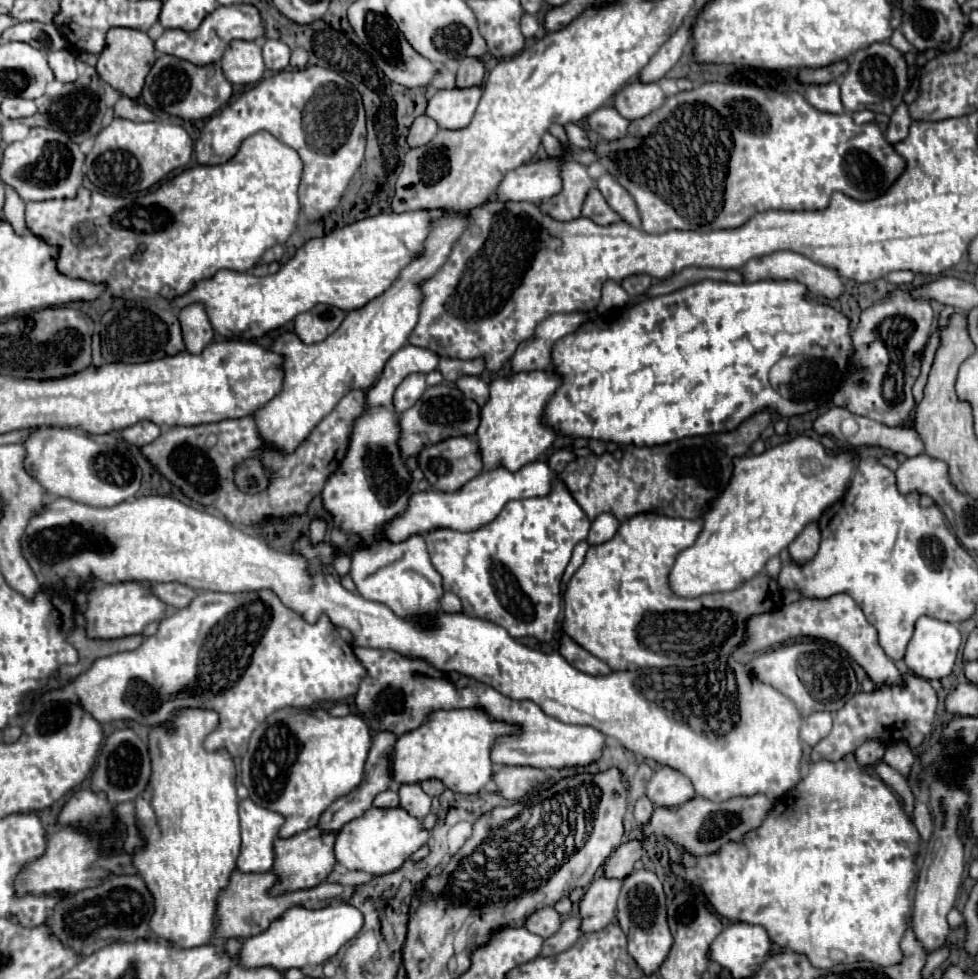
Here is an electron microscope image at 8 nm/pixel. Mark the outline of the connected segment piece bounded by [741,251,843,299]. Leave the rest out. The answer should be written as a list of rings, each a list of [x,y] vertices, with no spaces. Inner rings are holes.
[[[777,251],[777,253],[771,253],[771,255],[765,255],[765,257],[757,257],[757,259],[751,259],[743,265],[741,269],[741,275],[747,283],[751,281],[763,281],[763,279],[791,279],[791,281],[801,281],[803,285],[807,285],[809,293],[815,295],[823,295],[823,297],[829,297],[829,299],[837,299],[841,293],[843,293],[843,283],[841,283],[841,277],[833,271],[833,269],[825,269],[825,265],[819,265],[815,261],[809,261],[807,257],[799,255],[799,253],[791,253],[791,251]]]

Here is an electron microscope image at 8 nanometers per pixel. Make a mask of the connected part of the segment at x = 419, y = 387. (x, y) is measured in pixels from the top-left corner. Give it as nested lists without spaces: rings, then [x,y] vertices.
[[[413,373],[409,377],[403,379],[403,383],[397,387],[395,391],[395,409],[407,411],[409,407],[415,405],[415,401],[425,393],[427,383],[425,383],[425,375],[423,373]]]

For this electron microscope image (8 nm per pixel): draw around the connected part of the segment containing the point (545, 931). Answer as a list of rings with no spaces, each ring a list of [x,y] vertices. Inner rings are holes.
[[[549,907],[549,909],[539,909],[537,913],[533,913],[533,917],[529,917],[527,925],[525,925],[531,933],[537,933],[541,937],[551,937],[559,931],[561,927],[561,915]]]

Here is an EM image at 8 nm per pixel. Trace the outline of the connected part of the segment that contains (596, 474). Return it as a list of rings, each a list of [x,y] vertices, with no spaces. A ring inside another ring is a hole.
[[[765,409],[729,433],[685,437],[657,447],[627,445],[621,459],[615,459],[609,451],[603,455],[591,453],[571,461],[569,473],[563,473],[561,481],[591,521],[601,513],[611,513],[619,523],[639,513],[701,519],[709,511],[713,499],[727,487],[733,475],[733,459],[749,453],[769,421],[771,413]]]

